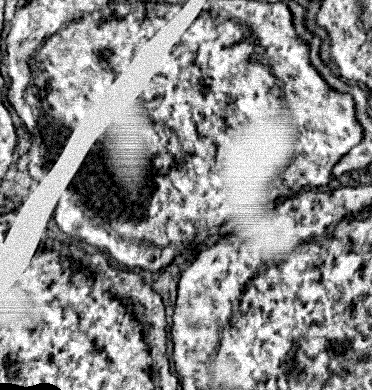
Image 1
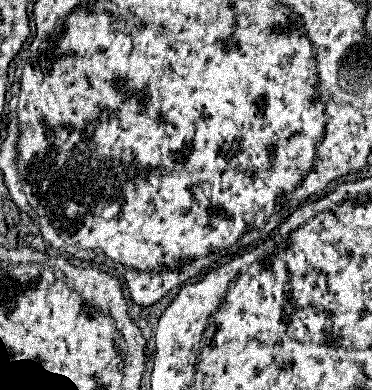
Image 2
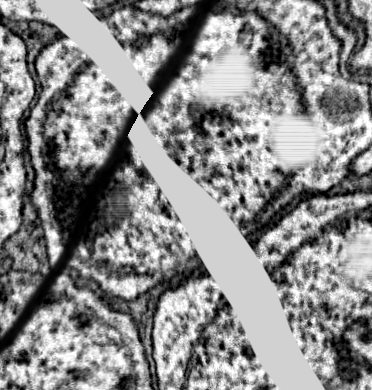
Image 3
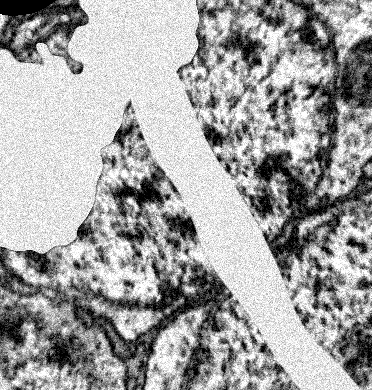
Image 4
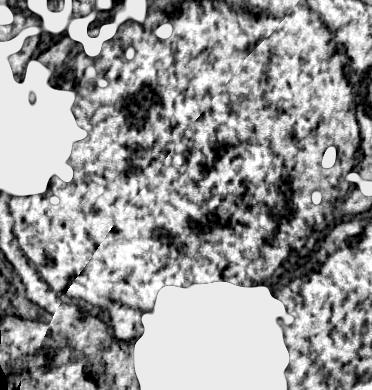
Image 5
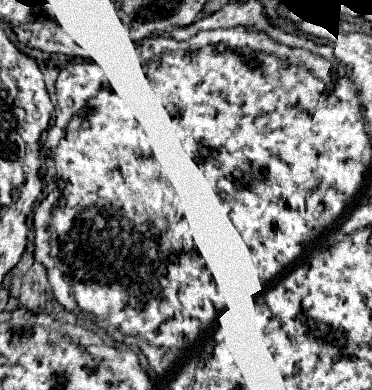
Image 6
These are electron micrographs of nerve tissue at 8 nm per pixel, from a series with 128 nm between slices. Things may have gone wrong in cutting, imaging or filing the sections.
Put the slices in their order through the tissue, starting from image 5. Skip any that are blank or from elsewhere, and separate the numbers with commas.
5, 4, 2, 6, 3, 1

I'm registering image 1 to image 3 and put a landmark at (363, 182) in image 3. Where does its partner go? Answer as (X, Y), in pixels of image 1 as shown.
(364, 175)

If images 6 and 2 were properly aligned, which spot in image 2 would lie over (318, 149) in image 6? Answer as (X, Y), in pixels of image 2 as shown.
(263, 104)

